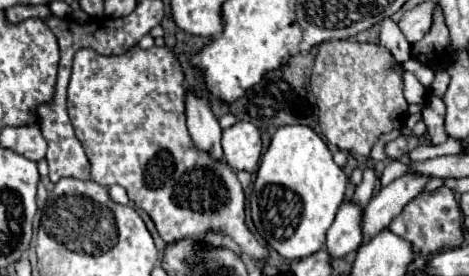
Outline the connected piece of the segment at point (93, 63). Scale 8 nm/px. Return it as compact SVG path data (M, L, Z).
M133 47L119 57L105 57L91 49L79 49L75 53L67 93L69 117L91 163L91 179L105 187L115 183L125 187L129 199L149 213L159 235L167 243L175 243L185 237L199 237L207 231L219 231L225 237L231 237L249 257L267 257L267 249L257 243L245 225L245 195L233 169L229 169L225 163L213 161L207 153L199 153L193 147L185 127L183 73L171 49L151 47L145 51Z

